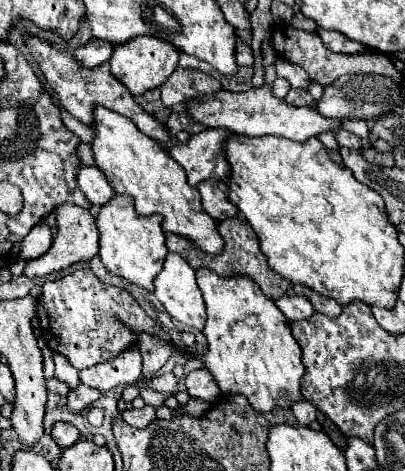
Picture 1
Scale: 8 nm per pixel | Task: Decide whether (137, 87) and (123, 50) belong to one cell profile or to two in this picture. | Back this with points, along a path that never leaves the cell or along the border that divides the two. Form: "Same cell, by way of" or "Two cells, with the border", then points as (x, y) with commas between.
Same cell, by way of (126, 66)

